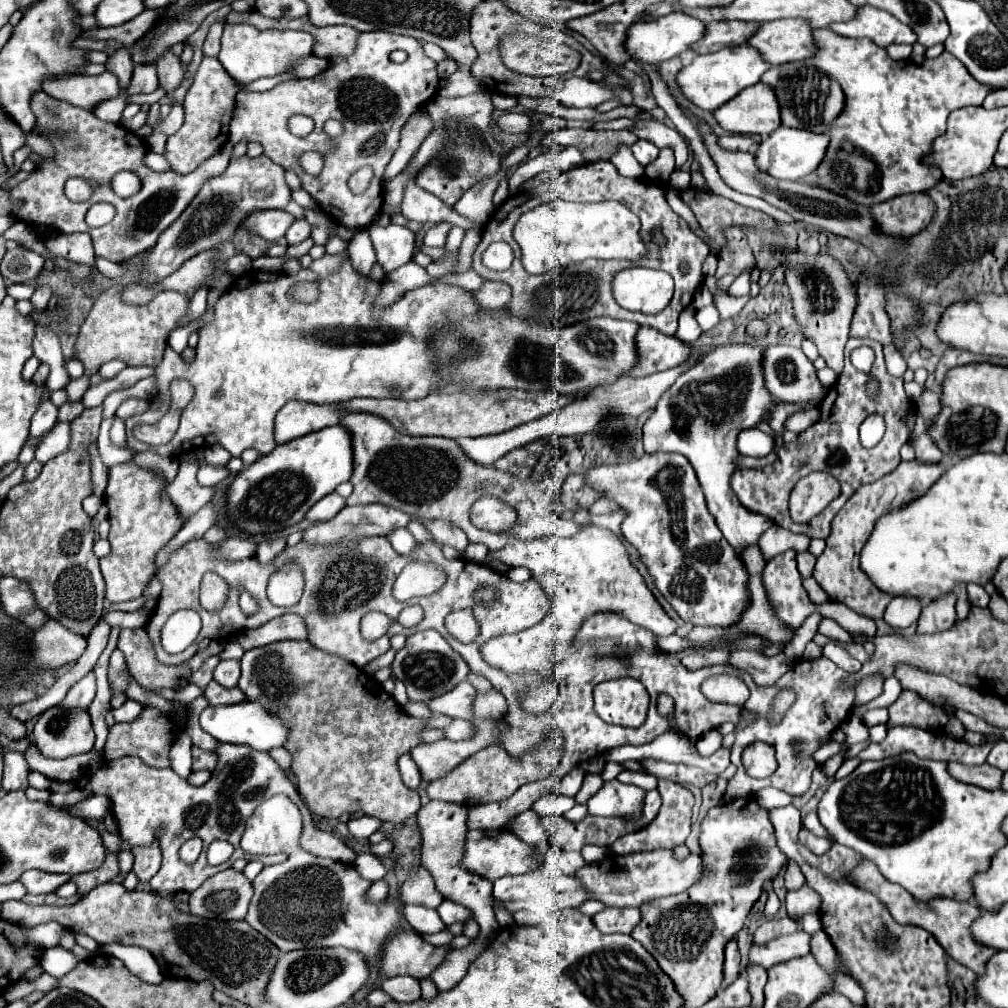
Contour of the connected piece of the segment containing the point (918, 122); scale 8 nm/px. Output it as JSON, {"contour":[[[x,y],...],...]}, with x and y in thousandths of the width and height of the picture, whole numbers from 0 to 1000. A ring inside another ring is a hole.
{"contour":[[[810,29],[808,39],[812,43],[812,53],[808,57],[794,63],[770,64],[756,74],[756,80],[764,82],[770,90],[776,108],[776,124],[804,128],[808,132],[827,134],[829,130],[829,140],[823,140],[821,152],[810,170],[810,184],[835,191],[855,203],[869,203],[891,193],[899,193],[905,189],[921,189],[923,186],[927,186],[935,178],[935,174],[929,166],[921,166],[915,162],[917,154],[921,154],[925,148],[925,140],[938,130],[938,118],[946,108],[958,104],[974,104],[976,96],[986,88],[970,82],[958,70],[958,66],[954,66],[954,63],[950,63],[950,59],[946,59],[946,55],[942,55],[940,51],[937,51],[929,59],[917,59],[911,64],[907,61],[883,59],[879,49],[871,47],[865,39],[839,39],[823,29]],[[821,78],[829,78],[833,82],[837,90],[837,108],[827,120],[817,122],[815,106],[821,96]],[[843,158],[855,158],[853,162],[849,162],[847,172],[843,168]]]}

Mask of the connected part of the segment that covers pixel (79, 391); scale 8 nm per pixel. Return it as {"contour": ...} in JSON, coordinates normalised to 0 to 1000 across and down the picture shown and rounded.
{"contour":[[[113,283],[93,299],[91,309],[87,311],[79,334],[75,338],[73,356],[79,356],[85,364],[84,372],[78,377],[70,377],[65,383],[67,398],[80,398],[88,385],[88,372],[91,373],[103,360],[111,356],[121,356],[125,362],[151,362],[155,364],[161,358],[167,330],[175,324],[175,318],[185,311],[187,297],[181,291],[157,289],[147,303],[131,303],[121,299],[123,283]]]}

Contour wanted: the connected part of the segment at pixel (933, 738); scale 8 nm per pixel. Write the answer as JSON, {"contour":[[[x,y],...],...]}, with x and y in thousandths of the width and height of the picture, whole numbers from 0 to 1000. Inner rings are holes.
{"contour":[[[893,719],[893,721],[887,721],[887,723],[881,723],[881,729],[875,737],[863,737],[853,749],[845,751],[845,753],[837,753],[837,757],[833,759],[831,767],[827,769],[827,773],[835,773],[839,771],[841,767],[845,767],[853,755],[857,753],[877,753],[877,751],[885,751],[885,749],[893,749],[897,745],[905,745],[909,747],[911,751],[917,751],[917,753],[937,753],[937,755],[948,755],[948,757],[954,757],[954,759],[974,759],[982,747],[982,739],[972,739],[972,741],[964,741],[960,737],[956,737],[954,733],[942,733],[938,731],[935,725],[919,725],[919,723],[913,723],[913,721],[899,721],[899,719]]]}

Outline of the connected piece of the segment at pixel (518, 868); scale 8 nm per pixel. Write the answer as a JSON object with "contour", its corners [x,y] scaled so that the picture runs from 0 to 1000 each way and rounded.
{"contour":[[[490,822],[490,824],[464,824],[462,826],[462,840],[458,848],[458,860],[484,872],[496,872],[500,868],[518,868],[534,860],[534,854],[528,852],[528,838],[516,834],[504,822]]]}

